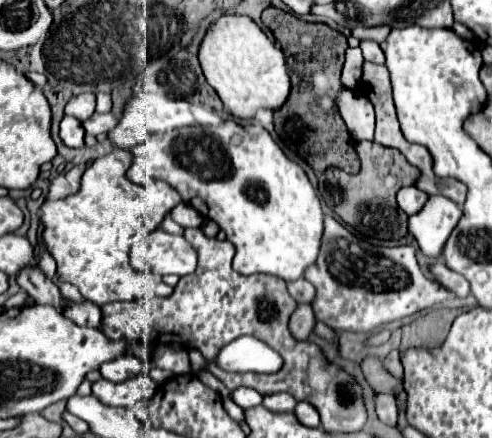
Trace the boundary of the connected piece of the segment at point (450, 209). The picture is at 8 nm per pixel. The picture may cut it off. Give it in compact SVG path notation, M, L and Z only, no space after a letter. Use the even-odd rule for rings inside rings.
M429 196L425 206L409 216L409 232L417 238L419 248L429 258L441 256L445 238L453 232L461 218L461 206L445 196Z

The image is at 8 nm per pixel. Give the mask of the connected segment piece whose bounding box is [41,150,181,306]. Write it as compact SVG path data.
M113 150L101 158L97 158L81 178L81 190L75 196L65 200L45 202L41 206L41 222L43 222L43 240L47 252L57 262L57 276L65 282L71 282L79 288L85 300L103 306L107 302L117 300L135 300L143 296L143 290L149 282L149 276L137 274L129 264L129 249L135 242L145 238L161 224L165 214L169 214L179 202L181 196L169 188L165 182L151 182L149 186L139 186L127 180L125 172L131 166L133 156L129 150Z

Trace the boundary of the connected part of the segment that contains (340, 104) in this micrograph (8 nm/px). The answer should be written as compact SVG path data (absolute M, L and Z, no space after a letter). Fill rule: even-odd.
M343 88L335 96L335 104L339 108L339 114L343 122L349 128L349 134L355 140L373 140L373 130L375 130L375 110L369 98L365 96L355 96L351 90Z

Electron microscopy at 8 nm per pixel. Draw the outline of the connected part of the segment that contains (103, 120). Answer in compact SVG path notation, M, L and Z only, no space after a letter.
M95 112L93 118L89 118L89 120L83 122L85 132L91 134L91 136L97 136L97 134L109 132L109 130L115 128L115 126L117 126L117 118L115 118L111 112L109 112L109 114L99 114L99 112Z

